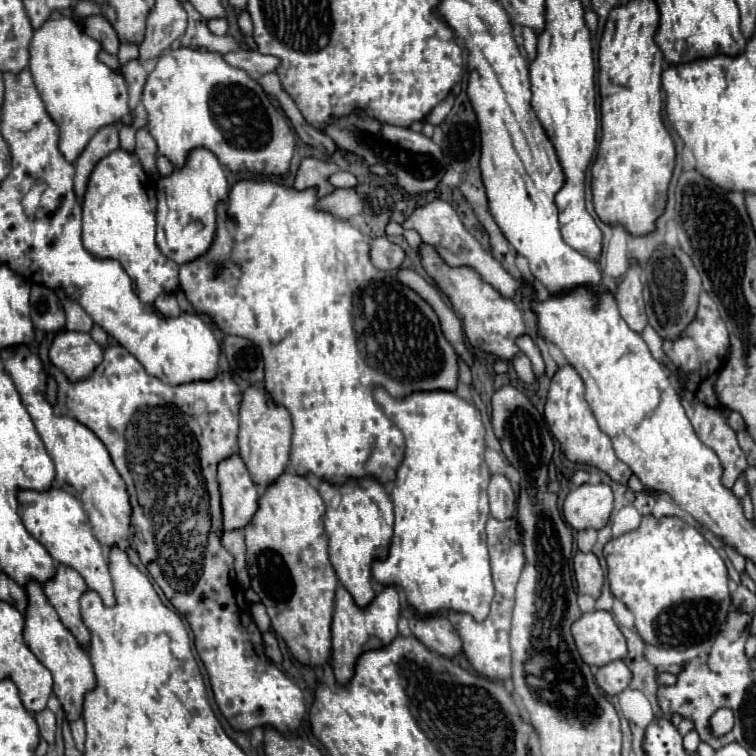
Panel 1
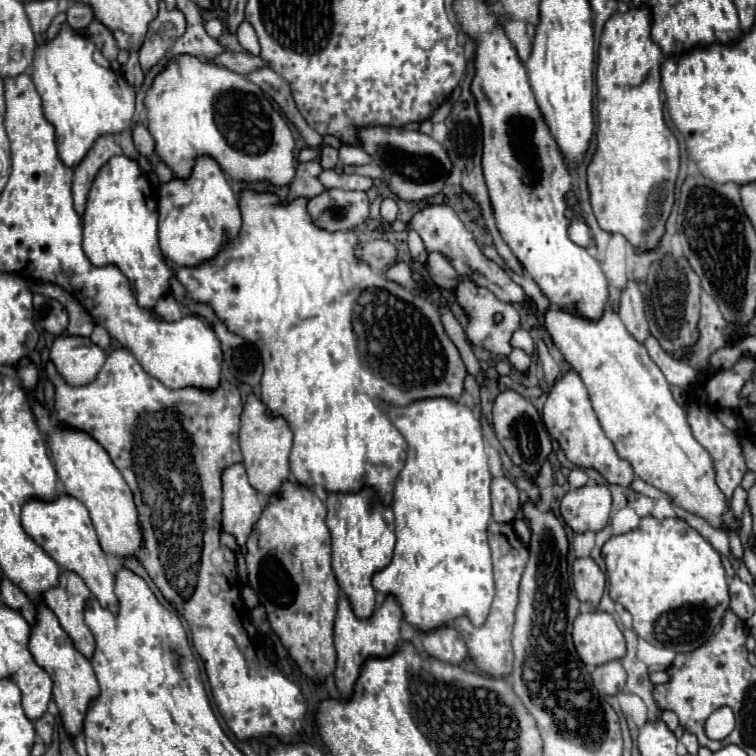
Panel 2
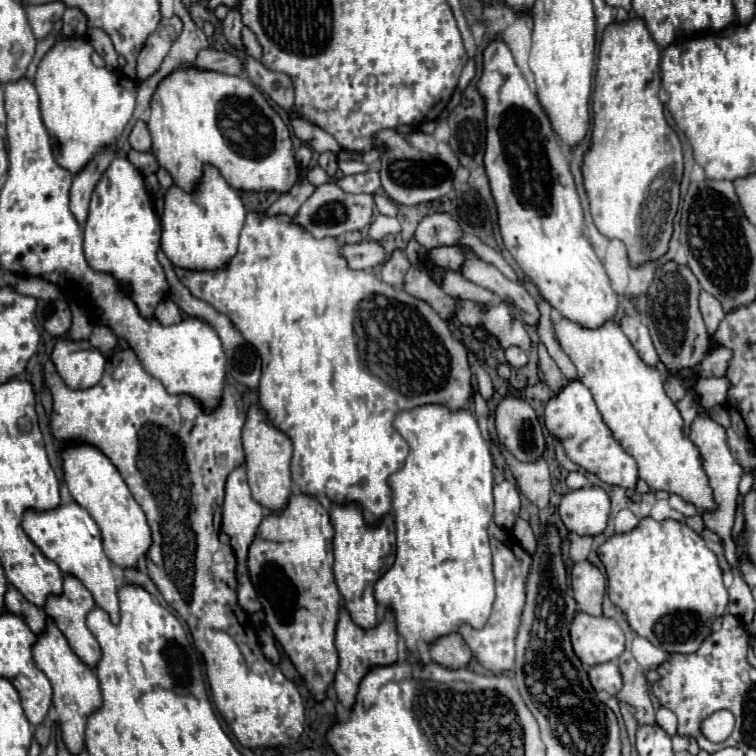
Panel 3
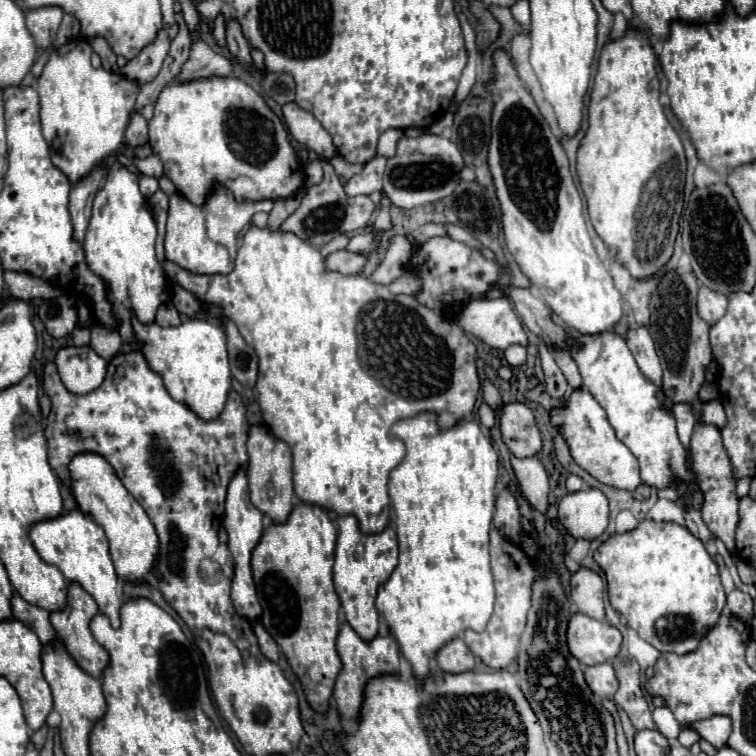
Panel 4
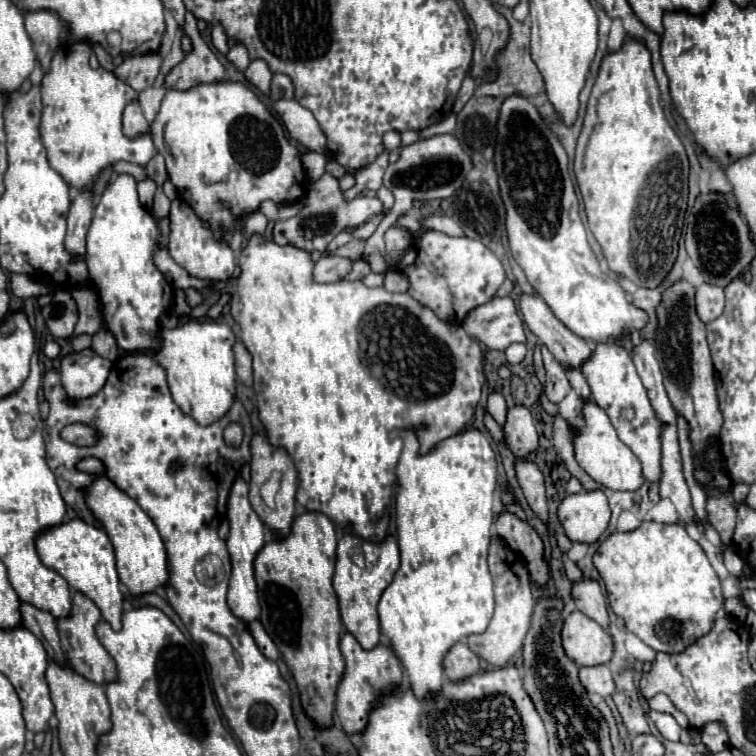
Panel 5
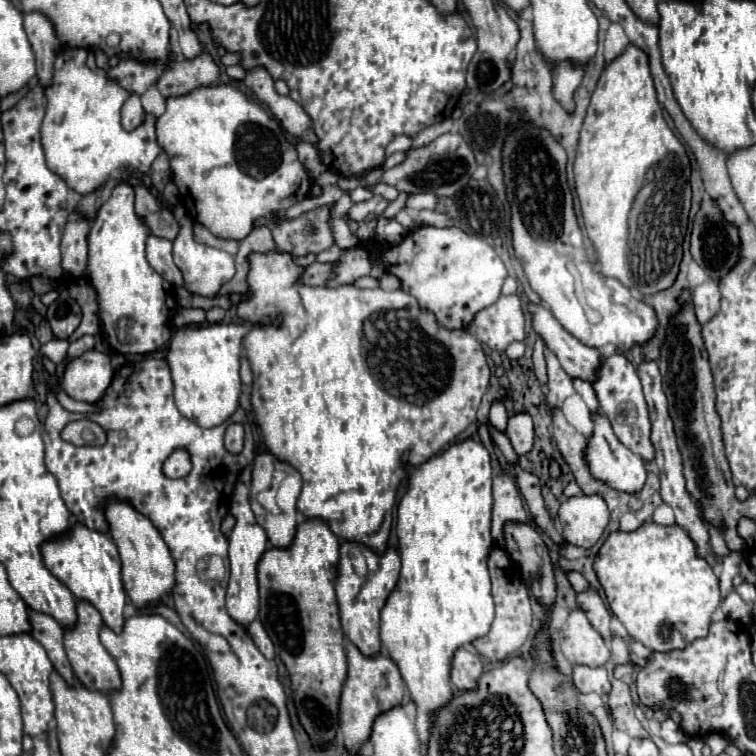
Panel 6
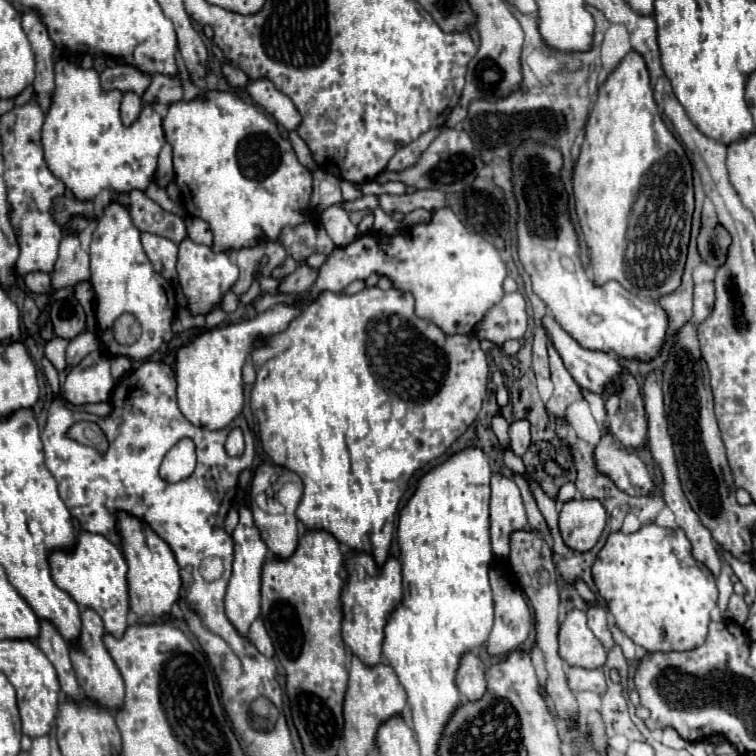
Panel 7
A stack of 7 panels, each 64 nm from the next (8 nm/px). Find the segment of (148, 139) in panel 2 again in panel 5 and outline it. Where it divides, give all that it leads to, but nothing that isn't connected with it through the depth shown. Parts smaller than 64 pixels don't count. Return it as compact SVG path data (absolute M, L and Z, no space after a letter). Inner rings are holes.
M134 100L132 104L128 104L128 108L124 110L124 136L128 138L138 138L142 134L146 134L150 128L150 124L146 122L146 118L140 112L138 102Z

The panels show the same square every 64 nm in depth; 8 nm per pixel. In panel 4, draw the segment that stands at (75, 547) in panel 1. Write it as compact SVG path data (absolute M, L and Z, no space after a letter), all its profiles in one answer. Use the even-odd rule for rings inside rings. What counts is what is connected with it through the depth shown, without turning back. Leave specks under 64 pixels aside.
M76 508L56 518L34 522L28 528L28 534L40 558L48 564L58 566L66 580L76 580L96 600L100 612L110 618L110 624L118 628L120 626L118 612L120 612L122 600L118 598L118 592L116 592L118 576L114 572L114 566L108 554L108 540L104 536L104 530L88 514Z

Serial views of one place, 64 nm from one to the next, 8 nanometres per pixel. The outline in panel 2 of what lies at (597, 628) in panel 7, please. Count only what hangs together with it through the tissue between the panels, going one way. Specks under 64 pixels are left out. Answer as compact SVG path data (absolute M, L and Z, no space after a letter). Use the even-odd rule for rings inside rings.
M590 556L574 560L572 580L574 580L574 590L578 600L590 600L594 604L600 602L606 586L606 576Z

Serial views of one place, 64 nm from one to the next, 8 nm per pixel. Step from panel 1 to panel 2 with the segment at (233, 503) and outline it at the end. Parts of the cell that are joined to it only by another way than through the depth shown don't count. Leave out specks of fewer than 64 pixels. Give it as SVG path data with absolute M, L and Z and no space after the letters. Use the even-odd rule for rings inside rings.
M232 464L222 470L222 492L222 530L234 534L238 544L244 546L252 524L260 518L264 500L250 486L242 464Z

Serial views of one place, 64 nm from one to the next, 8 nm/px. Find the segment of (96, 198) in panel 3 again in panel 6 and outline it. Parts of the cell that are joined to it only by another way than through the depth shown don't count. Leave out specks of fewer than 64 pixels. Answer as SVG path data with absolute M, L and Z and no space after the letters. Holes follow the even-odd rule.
M118 182L112 188L110 198L98 208L98 214L92 222L90 234L88 234L88 278L98 294L98 306L100 306L100 320L102 330L110 340L110 346L120 354L148 354L158 348L162 348L170 340L170 306L168 306L168 294L170 286L166 280L148 264L146 260L146 238L150 236L150 228L142 216L134 210L134 188L128 182ZM120 318L130 320L130 342L120 344L116 336L116 322Z

